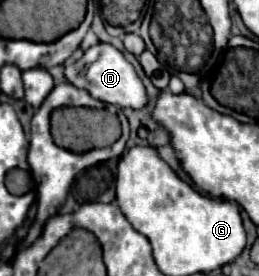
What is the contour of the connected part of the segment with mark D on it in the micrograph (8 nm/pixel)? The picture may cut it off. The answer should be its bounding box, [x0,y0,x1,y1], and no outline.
[64,43,146,109]

